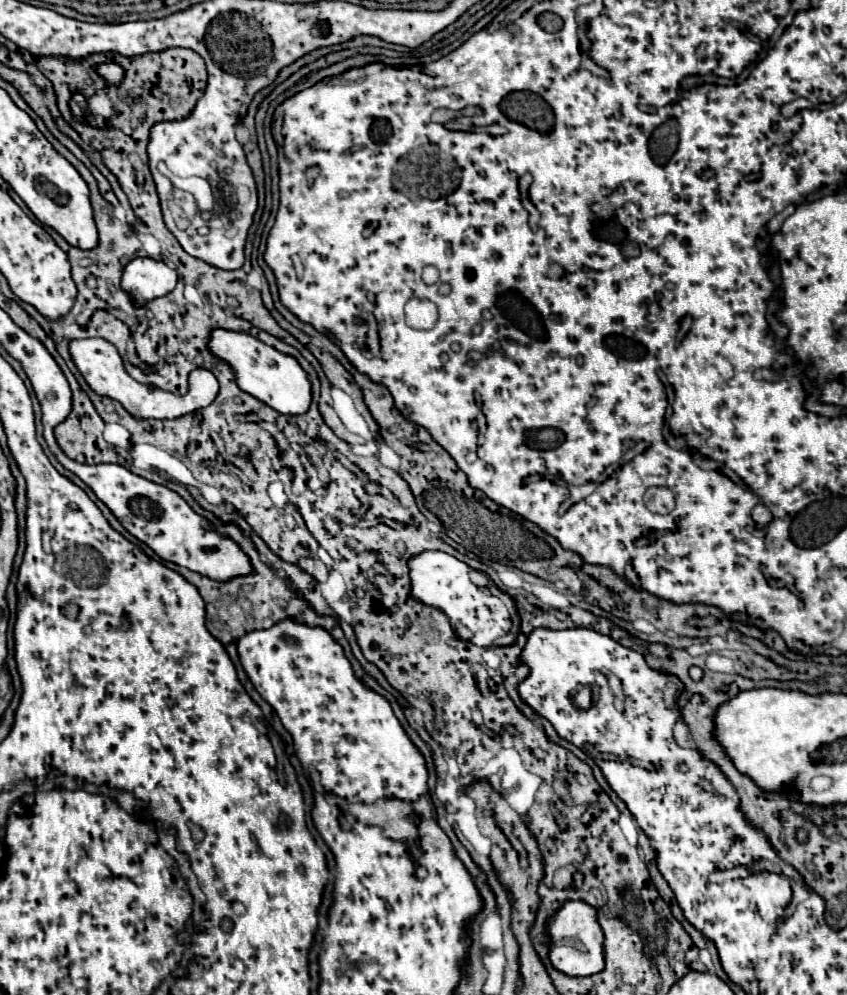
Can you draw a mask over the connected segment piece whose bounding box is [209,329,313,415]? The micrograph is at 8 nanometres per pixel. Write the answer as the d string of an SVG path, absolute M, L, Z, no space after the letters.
M215 329L211 333L209 349L213 355L221 357L233 367L237 375L237 385L245 393L257 397L259 401L283 415L303 415L309 411L313 399L311 381L295 357L285 355L247 333L233 333L225 329Z

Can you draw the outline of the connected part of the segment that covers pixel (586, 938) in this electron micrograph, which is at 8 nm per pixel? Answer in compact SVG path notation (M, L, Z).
M567 901L557 913L547 921L547 933L551 935L551 963L557 971L571 977L585 977L603 971L605 967L605 949L603 949L603 929L597 921L597 909L585 901Z

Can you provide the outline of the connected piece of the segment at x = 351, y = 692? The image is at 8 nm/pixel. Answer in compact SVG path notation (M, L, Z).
M287 617L269 629L251 631L241 637L237 651L253 687L277 711L281 723L291 733L295 753L303 769L310 774L311 765L315 765L321 773L321 783L329 793L349 803L373 803L377 797L413 801L419 799L421 793L427 793L429 773L425 757L401 727L391 709L391 703L355 677L343 647L327 629L311 627L307 623L299 623L293 617Z

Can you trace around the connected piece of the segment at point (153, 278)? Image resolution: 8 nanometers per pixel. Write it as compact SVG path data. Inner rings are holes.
M133 259L133 289L123 289L135 307L175 289L177 271L155 259Z

